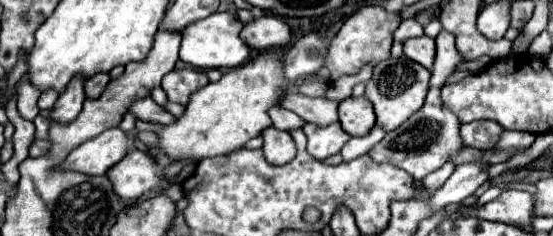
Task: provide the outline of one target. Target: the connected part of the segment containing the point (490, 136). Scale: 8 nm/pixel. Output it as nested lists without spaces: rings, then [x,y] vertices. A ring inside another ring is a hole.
[[[472,121],[460,127],[462,143],[474,149],[490,149],[496,145],[504,129],[496,121]]]

